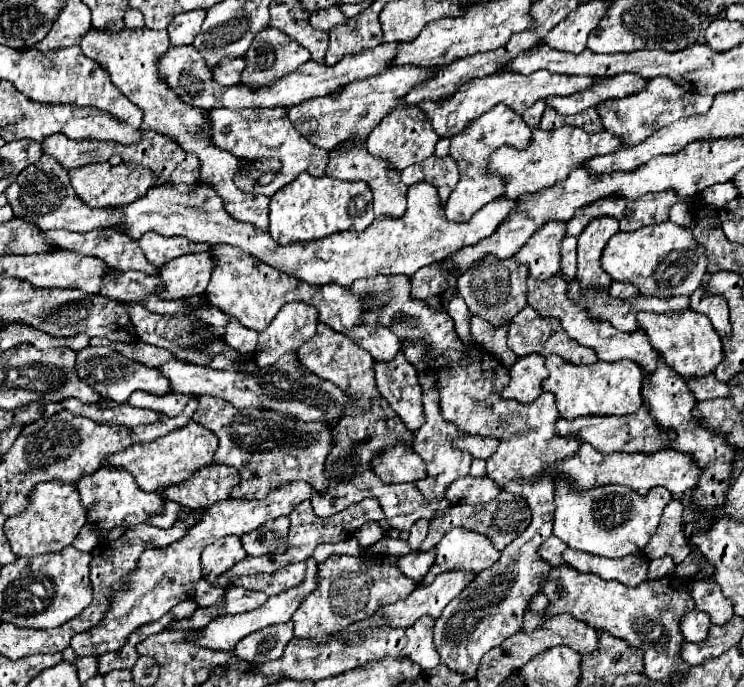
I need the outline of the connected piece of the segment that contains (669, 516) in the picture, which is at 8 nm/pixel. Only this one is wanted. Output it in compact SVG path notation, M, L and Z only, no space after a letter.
M672 500L670 504L666 504L658 530L644 548L644 554L650 560L668 554L674 558L676 564L680 564L690 554L690 544L682 532L682 512L684 506L680 500Z

